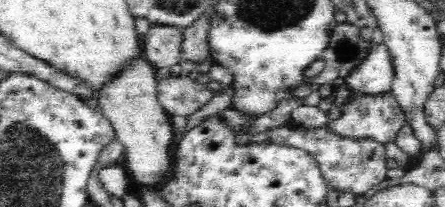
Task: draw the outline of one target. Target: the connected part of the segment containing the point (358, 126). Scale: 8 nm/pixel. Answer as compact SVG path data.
M392 89L381 92L350 92L348 101L340 105L338 119L330 120L328 124L336 128L340 134L354 138L372 138L381 144L394 141L395 135L405 122L405 113L398 103Z

